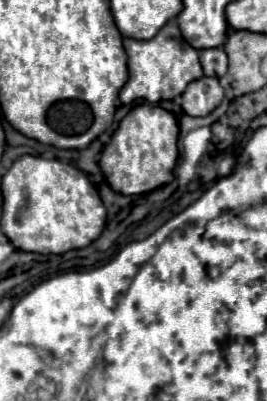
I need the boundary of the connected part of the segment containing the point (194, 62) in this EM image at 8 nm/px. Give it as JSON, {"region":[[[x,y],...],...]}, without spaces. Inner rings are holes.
{"region":[[[167,22],[157,36],[151,40],[123,40],[125,52],[129,56],[129,80],[121,88],[119,98],[123,104],[129,104],[133,100],[145,100],[145,102],[159,102],[159,100],[173,100],[187,88],[189,82],[203,78],[203,70],[199,64],[197,50],[191,48],[181,32],[177,22]]]}

